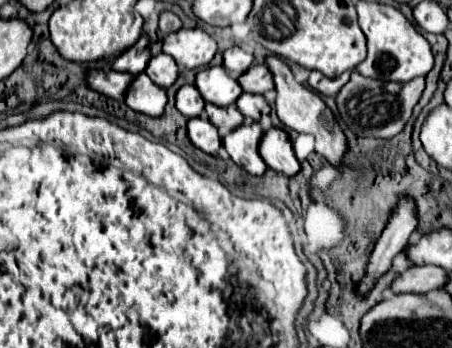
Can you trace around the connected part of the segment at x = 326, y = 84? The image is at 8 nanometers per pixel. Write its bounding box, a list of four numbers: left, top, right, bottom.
[308,71,350,95]

